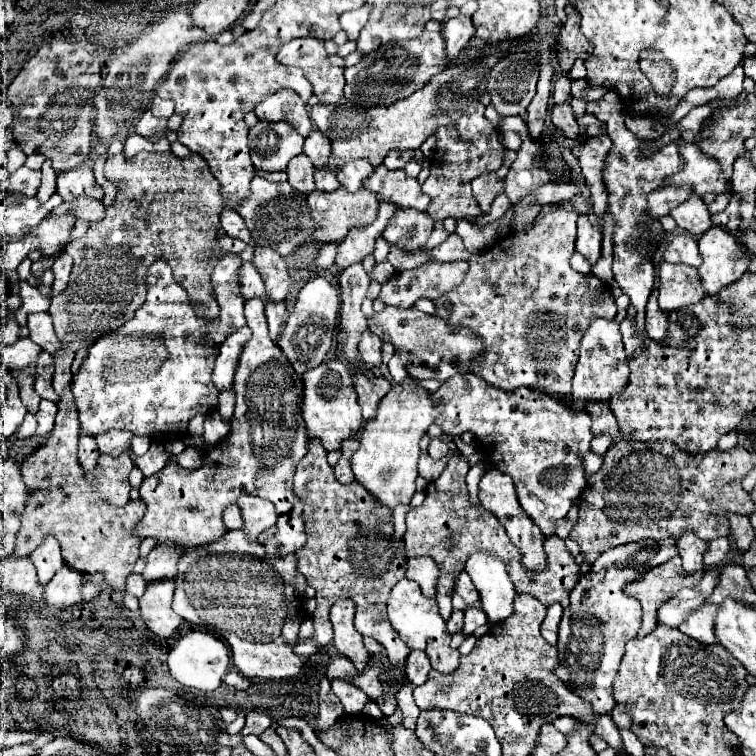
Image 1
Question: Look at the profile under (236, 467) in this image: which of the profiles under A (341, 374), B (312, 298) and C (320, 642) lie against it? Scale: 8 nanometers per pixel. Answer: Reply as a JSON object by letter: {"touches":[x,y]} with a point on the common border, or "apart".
{"A":{"touches":[302,409]},"B":{"touches":[288,360]},"C":{"touches":[299,498]}}

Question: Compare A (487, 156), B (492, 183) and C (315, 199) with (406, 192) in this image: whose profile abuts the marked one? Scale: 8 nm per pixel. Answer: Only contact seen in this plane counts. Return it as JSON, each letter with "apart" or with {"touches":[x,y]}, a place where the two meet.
{"A":{"touches":[427,195]},"B":"apart","C":{"touches":[373,192]}}

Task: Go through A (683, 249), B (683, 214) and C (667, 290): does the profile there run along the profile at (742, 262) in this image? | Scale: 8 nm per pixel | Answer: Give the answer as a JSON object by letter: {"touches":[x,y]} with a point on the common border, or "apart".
{"A":{"touches":[699,252]},"B":{"touches":[704,232]},"C":{"touches":[699,282]}}

